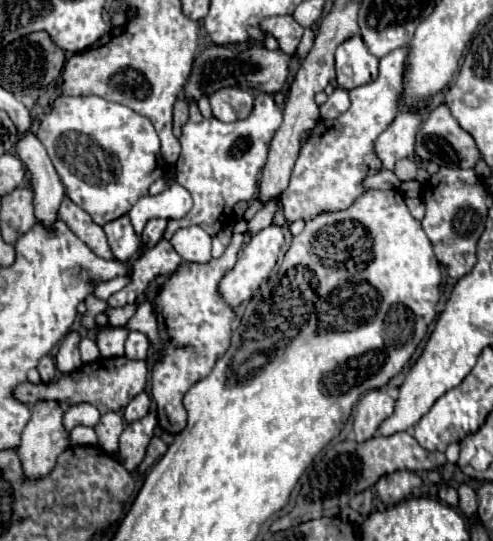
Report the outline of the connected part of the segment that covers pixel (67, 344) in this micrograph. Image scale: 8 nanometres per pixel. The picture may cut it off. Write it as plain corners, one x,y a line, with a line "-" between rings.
69,332
63,342
59,344
59,352
55,356
55,362
57,362
57,368
63,372
63,374
71,374
75,372
77,368
83,366
81,358
79,358
79,334
77,332

